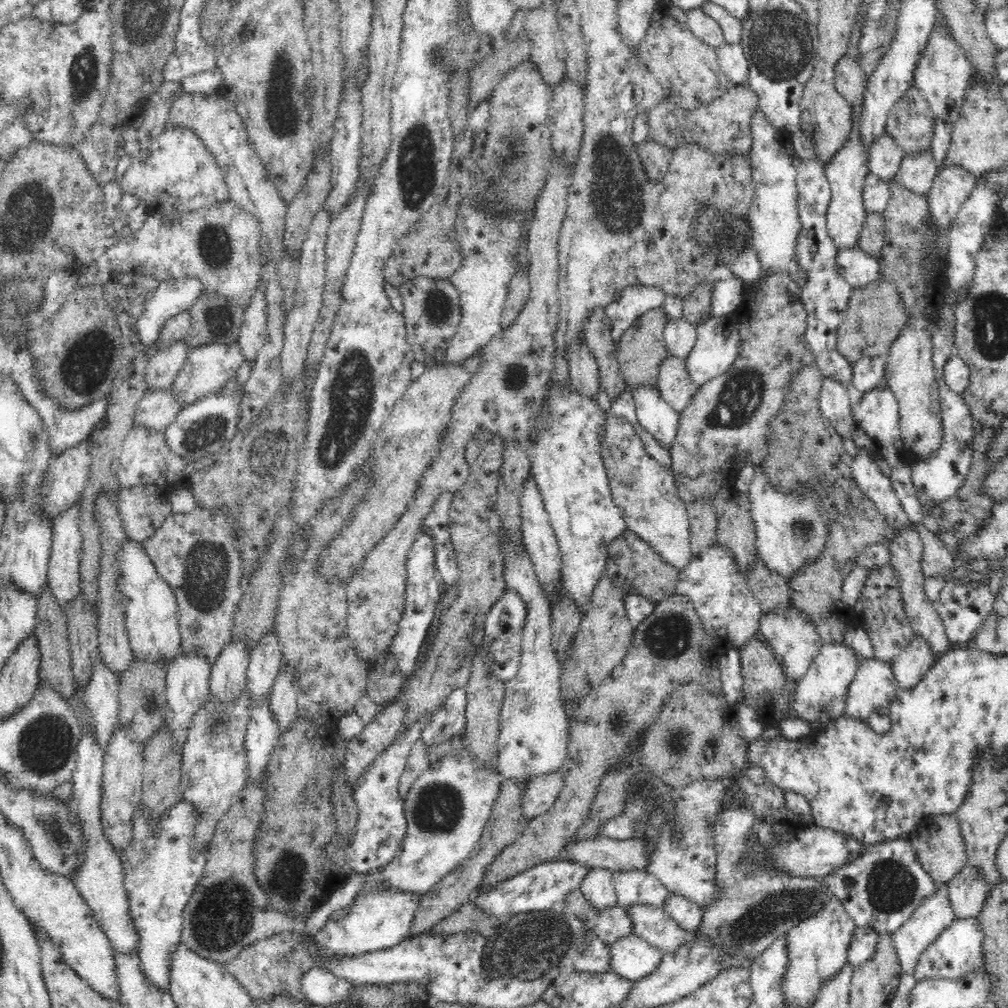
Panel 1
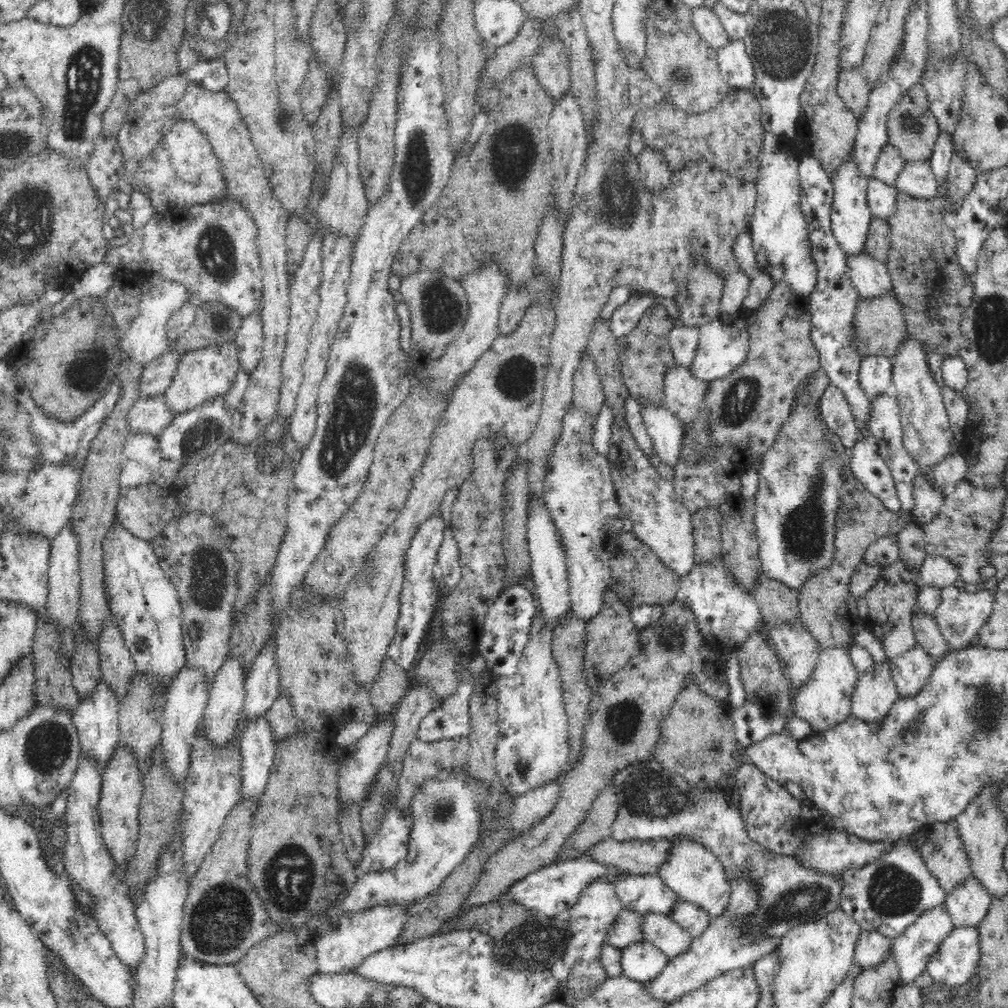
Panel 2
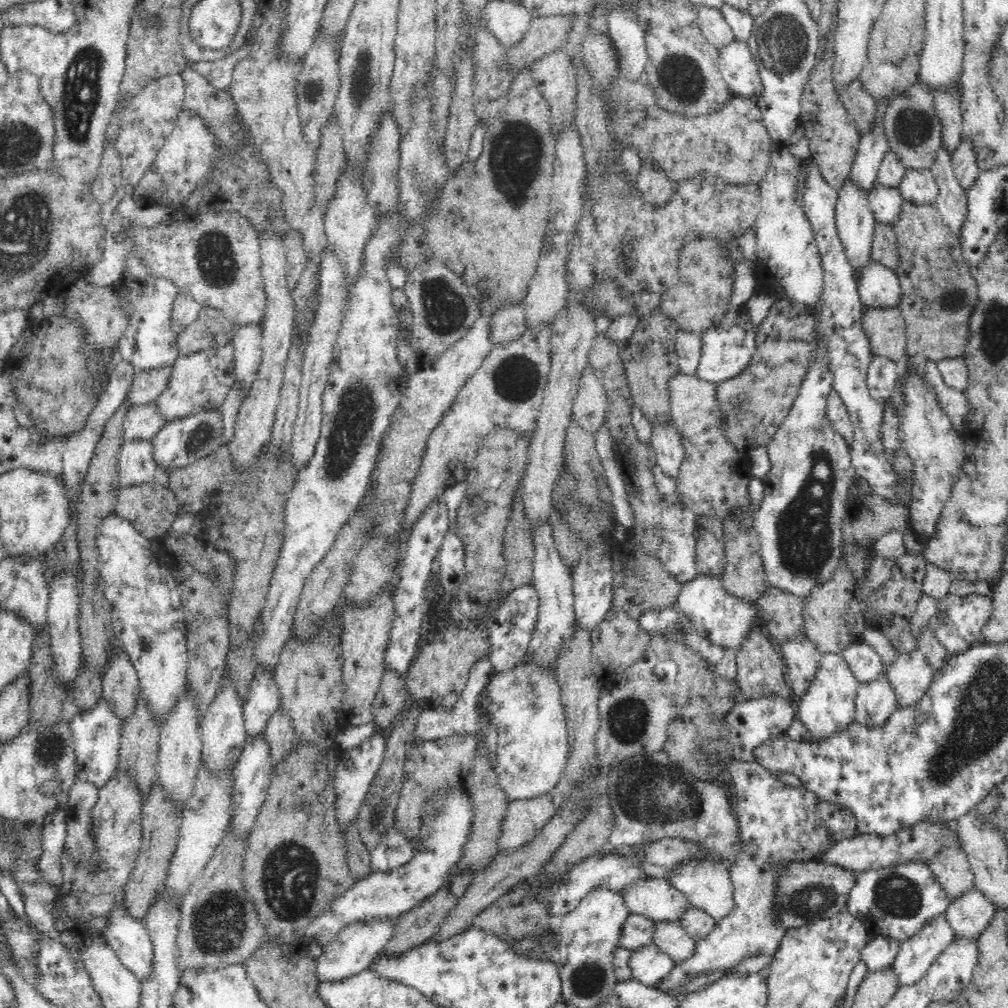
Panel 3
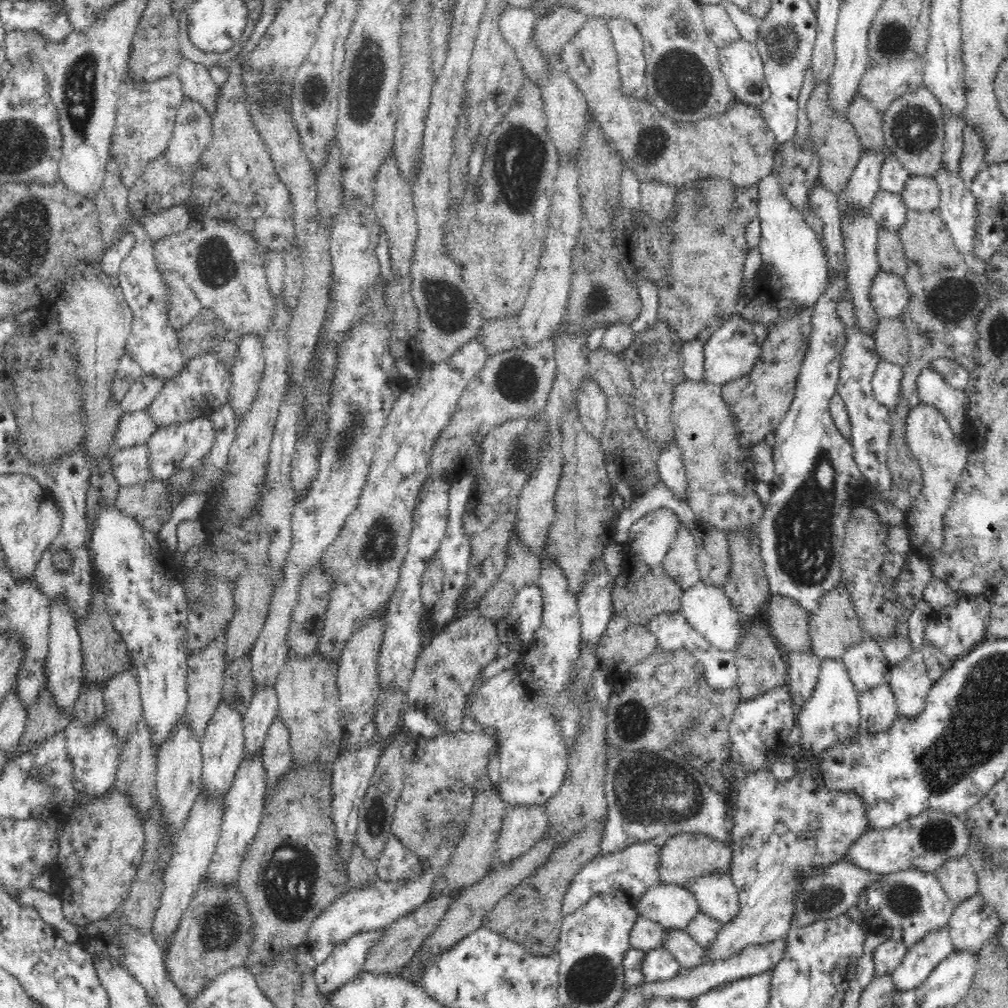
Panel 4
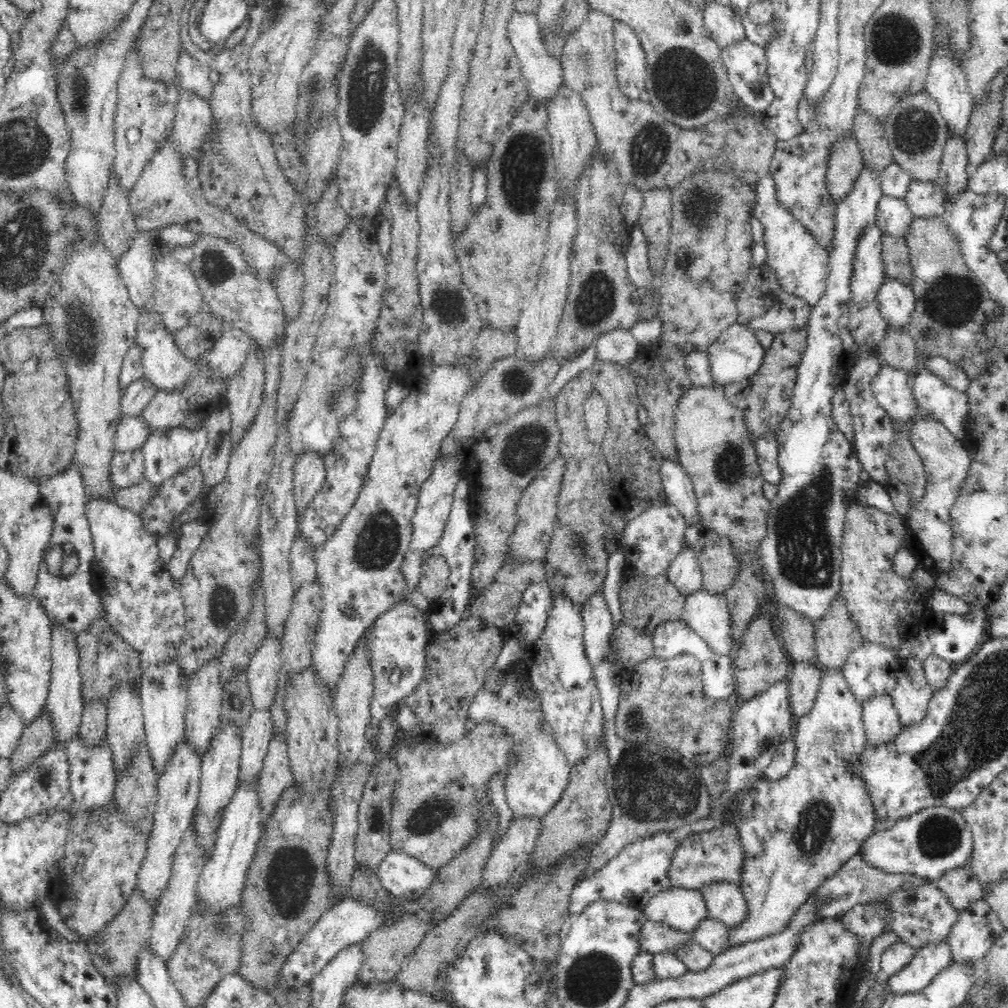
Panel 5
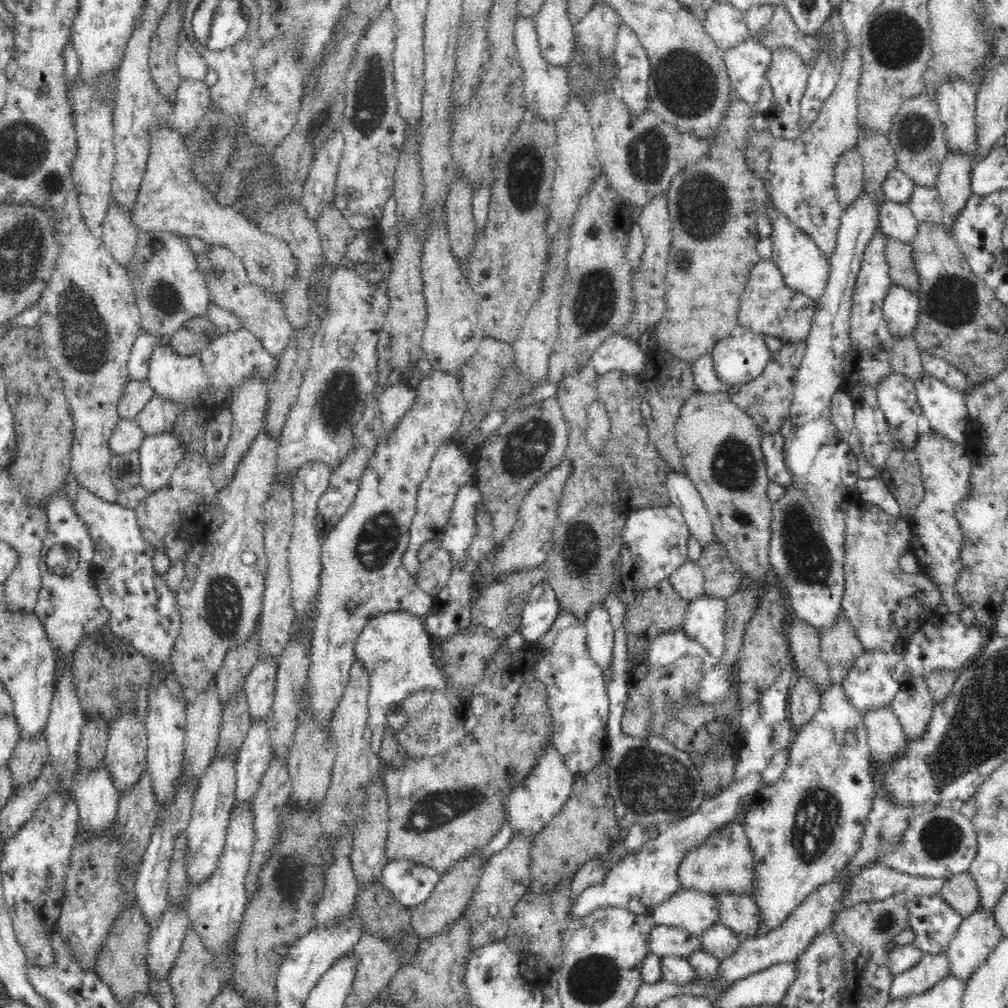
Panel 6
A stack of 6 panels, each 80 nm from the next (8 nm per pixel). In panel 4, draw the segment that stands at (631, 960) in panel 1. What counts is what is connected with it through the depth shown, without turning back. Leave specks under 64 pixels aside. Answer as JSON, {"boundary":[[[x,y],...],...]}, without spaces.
{"boundary":[[[663,947],[645,951],[641,960],[646,984],[674,978],[682,969],[681,964]]]}

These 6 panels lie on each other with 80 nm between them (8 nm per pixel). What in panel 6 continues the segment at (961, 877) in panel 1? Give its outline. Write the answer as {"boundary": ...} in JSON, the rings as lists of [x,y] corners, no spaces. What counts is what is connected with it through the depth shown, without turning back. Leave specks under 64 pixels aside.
{"boundary":[[[979,906],[967,917],[963,917],[945,950],[950,961],[949,974],[967,984],[976,968],[988,958],[998,941],[1004,937],[994,915]]]}

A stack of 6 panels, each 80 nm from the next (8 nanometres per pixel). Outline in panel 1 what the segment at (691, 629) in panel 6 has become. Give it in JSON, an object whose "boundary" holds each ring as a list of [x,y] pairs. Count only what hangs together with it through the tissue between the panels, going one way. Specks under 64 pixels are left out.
{"boundary":[[[720,542],[691,557],[691,561],[679,571],[676,593],[690,599],[691,609],[698,611],[702,619],[702,627],[710,637],[718,636],[730,642],[734,649],[740,649],[758,635],[759,620],[763,614],[761,606],[749,587],[747,576],[736,566],[734,555],[730,554],[730,549],[724,547]]]}

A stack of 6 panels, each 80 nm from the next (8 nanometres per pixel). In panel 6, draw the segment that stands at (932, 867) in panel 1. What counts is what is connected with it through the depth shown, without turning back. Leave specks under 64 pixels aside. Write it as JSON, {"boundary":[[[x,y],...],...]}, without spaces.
{"boundary":[[[969,871],[945,879],[940,896],[963,917],[974,912],[981,904],[980,891]]]}

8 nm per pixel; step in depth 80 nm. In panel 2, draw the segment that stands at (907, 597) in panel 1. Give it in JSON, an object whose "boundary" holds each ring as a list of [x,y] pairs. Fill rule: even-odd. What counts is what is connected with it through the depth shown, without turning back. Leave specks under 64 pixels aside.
{"boundary":[[[914,522],[903,527],[897,534],[899,560],[903,560],[915,572],[921,570],[927,555],[924,534],[923,527]],[[916,608],[911,623],[916,642],[926,649],[934,662],[937,663],[950,651],[944,635],[934,619],[934,614],[922,613],[919,608]]]}

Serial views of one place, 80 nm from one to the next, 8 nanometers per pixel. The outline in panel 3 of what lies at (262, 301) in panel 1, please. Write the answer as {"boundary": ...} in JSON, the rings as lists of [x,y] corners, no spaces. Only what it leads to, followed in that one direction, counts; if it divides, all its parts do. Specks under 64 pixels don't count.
{"boundary":[[[250,323],[236,329],[236,334],[231,340],[235,352],[235,376],[236,382],[241,385],[242,400],[252,388],[256,374],[262,362],[262,330],[263,328]]]}

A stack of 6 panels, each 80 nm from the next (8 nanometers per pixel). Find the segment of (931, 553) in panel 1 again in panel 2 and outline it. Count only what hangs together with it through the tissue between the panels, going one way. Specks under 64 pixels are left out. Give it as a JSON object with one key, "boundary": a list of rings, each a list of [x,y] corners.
{"boundary":[[[926,555],[920,570],[920,584],[938,586],[942,590],[960,578],[958,567],[946,556]]]}

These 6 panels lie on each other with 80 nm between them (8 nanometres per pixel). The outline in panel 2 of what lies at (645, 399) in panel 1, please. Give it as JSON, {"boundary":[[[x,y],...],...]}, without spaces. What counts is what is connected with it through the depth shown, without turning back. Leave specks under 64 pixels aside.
{"boundary":[[[641,405],[640,414],[660,462],[675,467],[681,451],[684,425],[664,405]]]}

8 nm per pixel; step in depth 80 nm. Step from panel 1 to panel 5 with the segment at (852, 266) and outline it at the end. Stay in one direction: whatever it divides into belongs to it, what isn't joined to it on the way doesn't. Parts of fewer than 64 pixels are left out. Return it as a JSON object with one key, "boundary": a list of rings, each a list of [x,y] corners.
{"boundary":[[[886,276],[878,291],[878,307],[890,327],[906,330],[916,308],[916,296],[911,286]]]}

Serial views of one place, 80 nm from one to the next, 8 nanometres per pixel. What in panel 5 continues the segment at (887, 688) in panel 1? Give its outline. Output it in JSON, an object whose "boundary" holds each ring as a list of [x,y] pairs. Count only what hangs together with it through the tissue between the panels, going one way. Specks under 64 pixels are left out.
{"boundary":[[[874,695],[861,702],[862,718],[871,746],[892,744],[898,738],[903,725],[900,723],[891,695]]]}

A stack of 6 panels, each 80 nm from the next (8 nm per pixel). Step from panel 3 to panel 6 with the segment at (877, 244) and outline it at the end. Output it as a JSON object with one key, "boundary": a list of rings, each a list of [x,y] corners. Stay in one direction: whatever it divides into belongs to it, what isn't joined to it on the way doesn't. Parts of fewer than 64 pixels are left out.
{"boundary":[[[889,237],[886,244],[886,259],[890,266],[890,279],[896,286],[910,289],[914,294],[918,294],[920,278],[914,265],[914,249],[911,244],[902,243]]]}

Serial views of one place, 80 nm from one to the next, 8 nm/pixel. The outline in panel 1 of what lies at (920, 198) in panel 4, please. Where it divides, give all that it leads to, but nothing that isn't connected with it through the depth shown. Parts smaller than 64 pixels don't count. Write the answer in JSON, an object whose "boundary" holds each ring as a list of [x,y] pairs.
{"boundary":[[[932,149],[905,153],[894,180],[904,188],[919,195],[925,195],[932,188],[934,177],[939,173],[934,163]]]}

